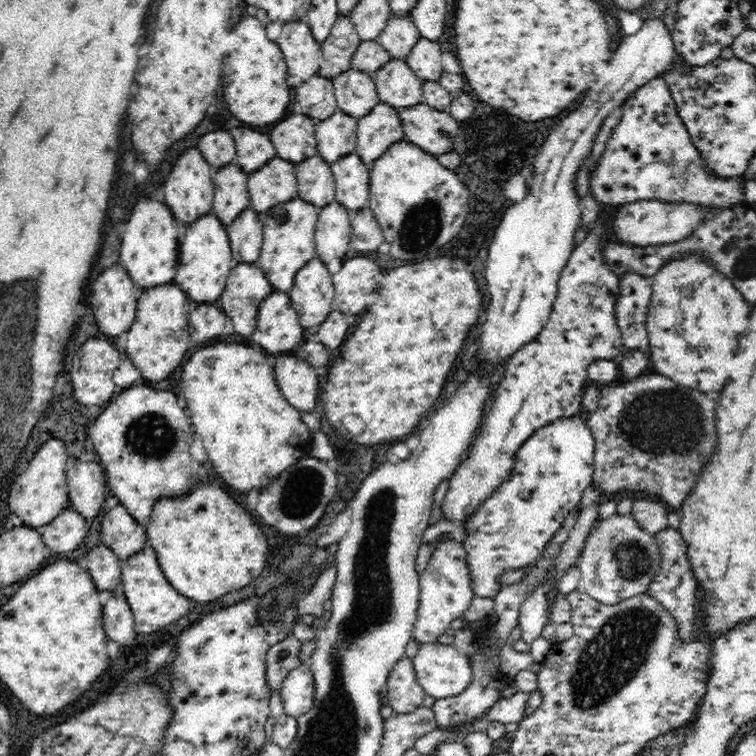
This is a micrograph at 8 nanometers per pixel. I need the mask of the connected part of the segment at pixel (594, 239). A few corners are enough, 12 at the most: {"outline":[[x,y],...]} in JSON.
{"outline":[[592,224],[545,327],[508,358],[442,520],[468,522],[532,434],[583,412],[620,354],[621,280]]}

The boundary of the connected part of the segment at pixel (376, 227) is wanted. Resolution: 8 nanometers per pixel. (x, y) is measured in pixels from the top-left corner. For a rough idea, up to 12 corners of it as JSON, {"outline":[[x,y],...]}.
{"outline":[[368,206],[352,213],[354,250],[372,252],[383,240]]}

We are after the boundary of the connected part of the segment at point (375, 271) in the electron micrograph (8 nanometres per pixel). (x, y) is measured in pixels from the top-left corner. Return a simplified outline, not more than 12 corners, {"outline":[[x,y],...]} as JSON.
{"outline":[[365,254],[333,274],[332,310],[358,314],[372,302],[380,266]]}

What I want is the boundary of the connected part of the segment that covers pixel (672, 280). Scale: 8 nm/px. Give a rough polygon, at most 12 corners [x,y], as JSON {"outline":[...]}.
{"outline":[[699,256],[653,276],[654,370],[724,389],[747,304]]}

